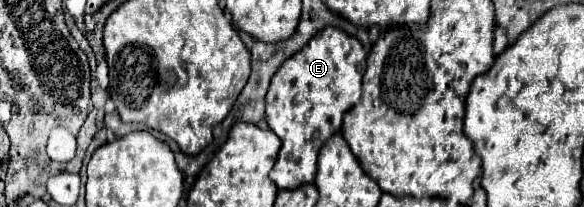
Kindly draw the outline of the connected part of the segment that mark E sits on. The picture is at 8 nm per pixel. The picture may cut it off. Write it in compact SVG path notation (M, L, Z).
M331 26L277 70L267 94L267 124L281 138L281 150L269 174L277 188L313 182L319 148L339 132L345 112L361 102L365 60L367 52L361 42Z

